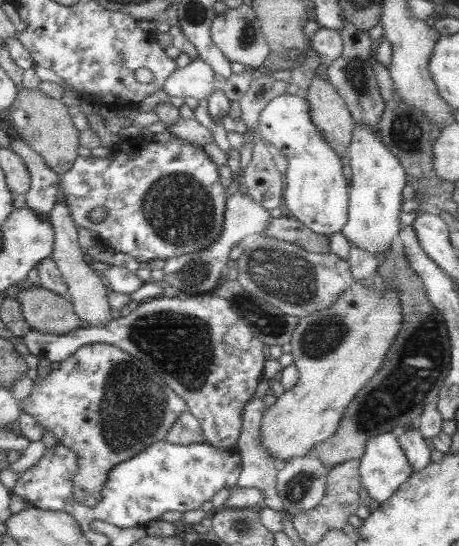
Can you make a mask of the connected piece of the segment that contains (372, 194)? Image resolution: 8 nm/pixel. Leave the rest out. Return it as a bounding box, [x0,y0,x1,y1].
[340,124,404,256]

